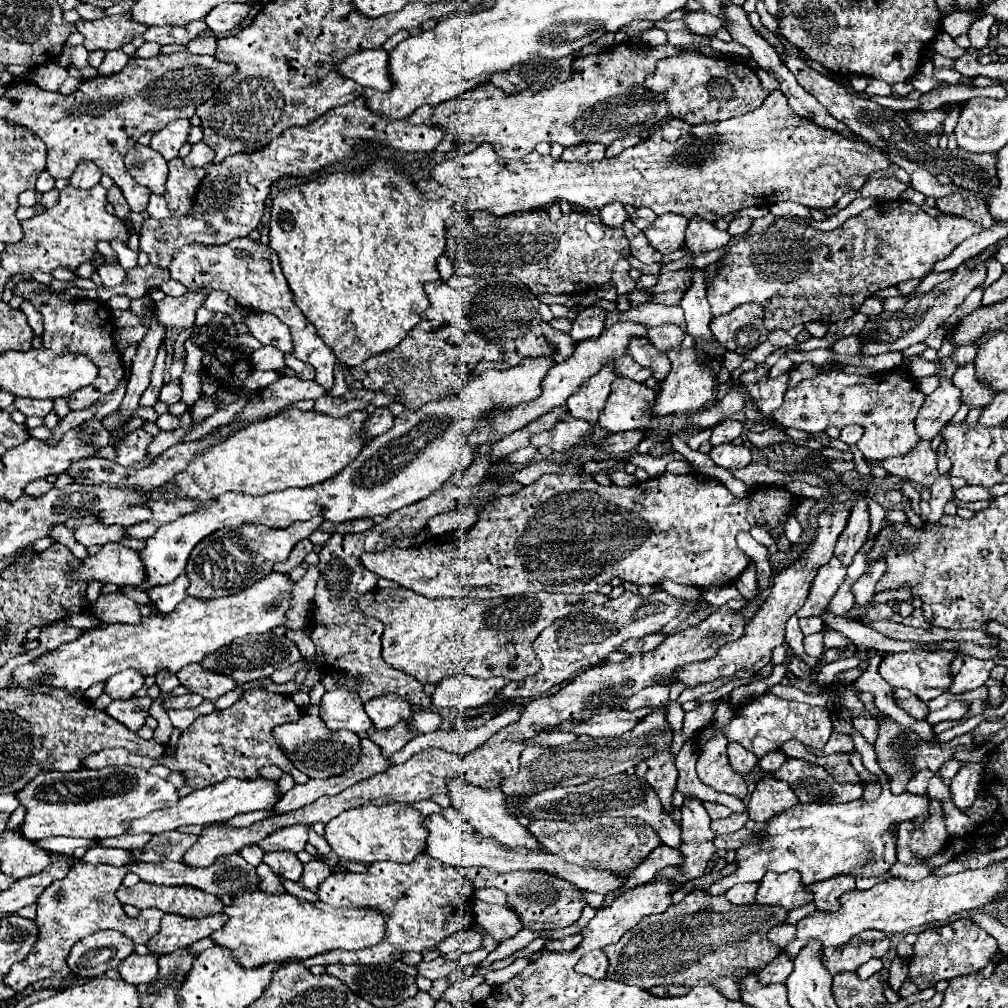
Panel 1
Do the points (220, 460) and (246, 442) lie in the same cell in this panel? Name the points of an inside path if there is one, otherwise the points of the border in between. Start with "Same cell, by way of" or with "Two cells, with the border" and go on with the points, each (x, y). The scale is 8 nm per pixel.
Same cell, by way of (232, 448)

